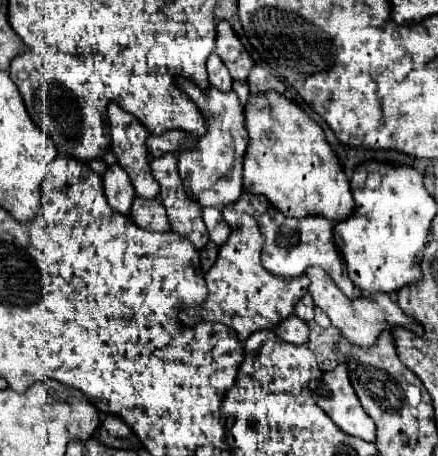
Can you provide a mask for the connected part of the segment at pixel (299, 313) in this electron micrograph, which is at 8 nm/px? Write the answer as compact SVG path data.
M306 293L306 297L302 297L302 303L298 303L296 305L296 317L300 317L302 321L312 321L314 319L314 299L312 299L312 295L310 293Z

